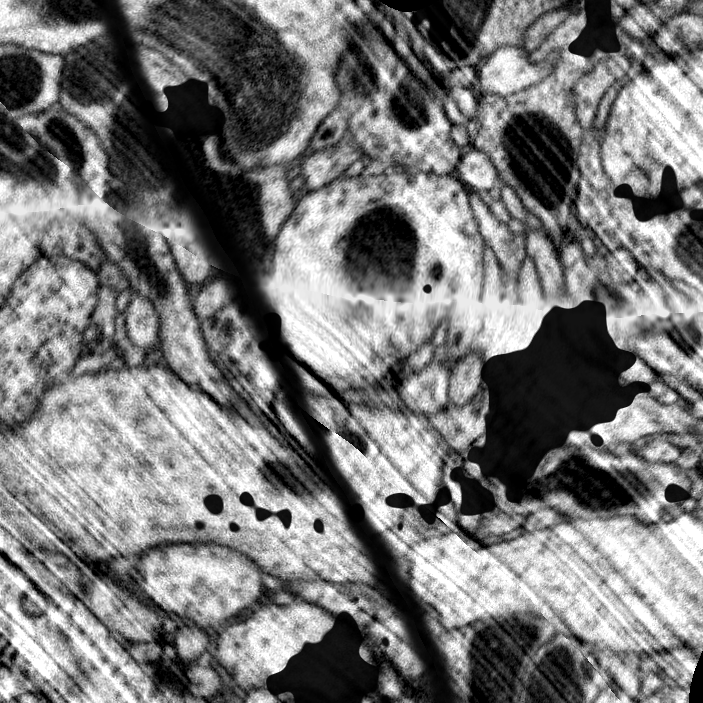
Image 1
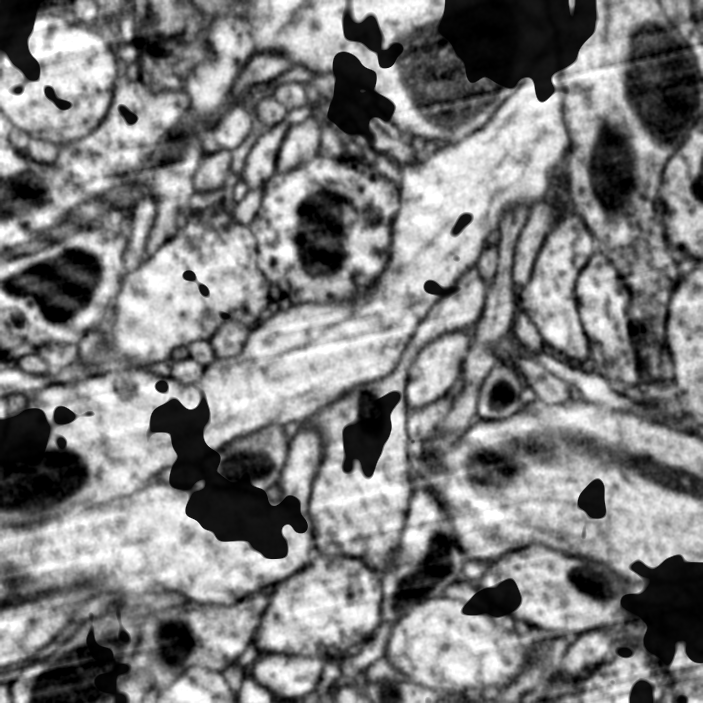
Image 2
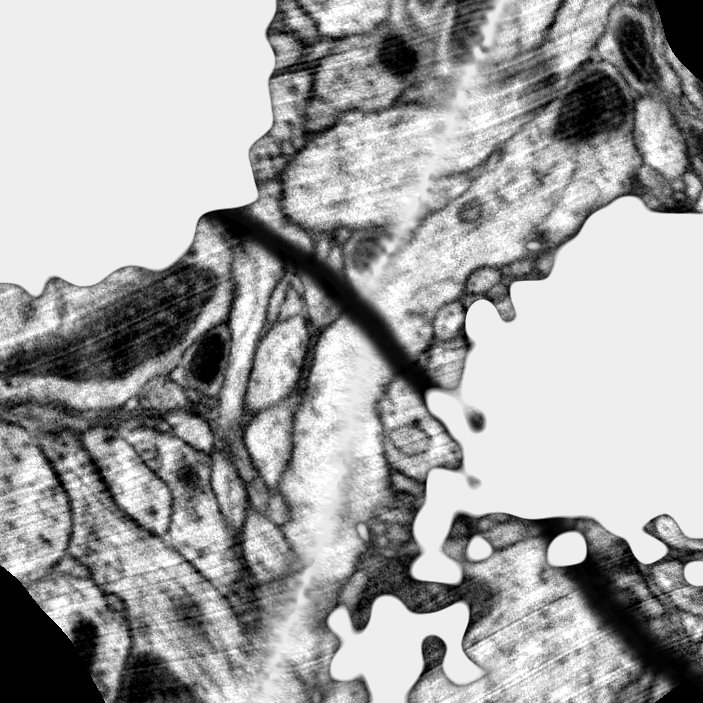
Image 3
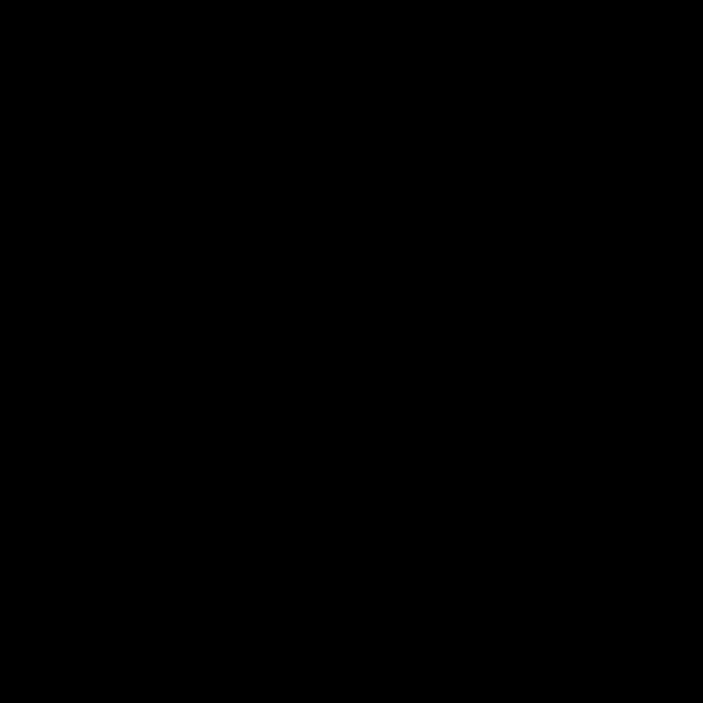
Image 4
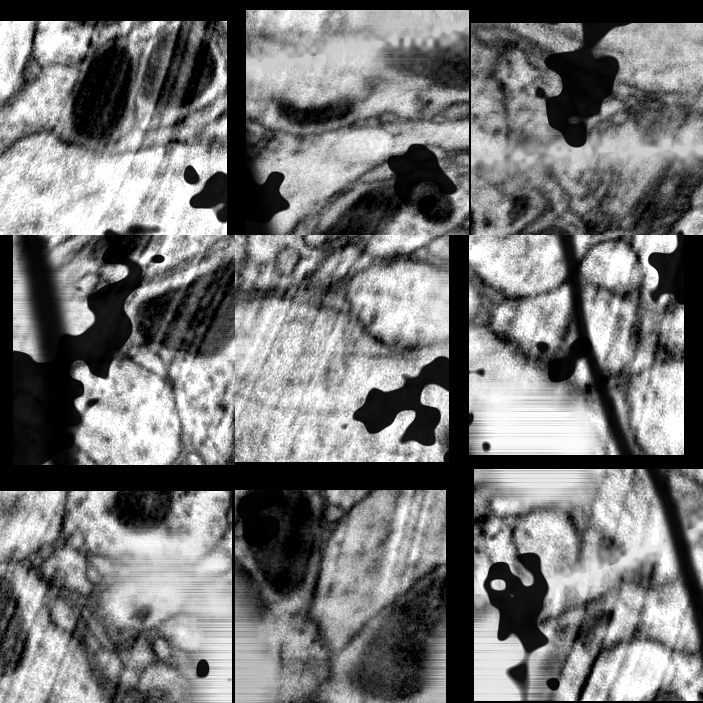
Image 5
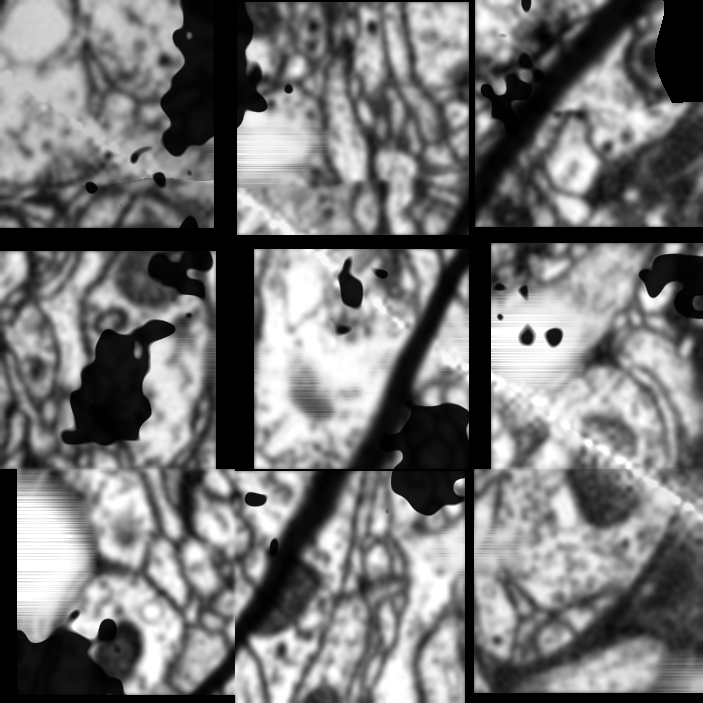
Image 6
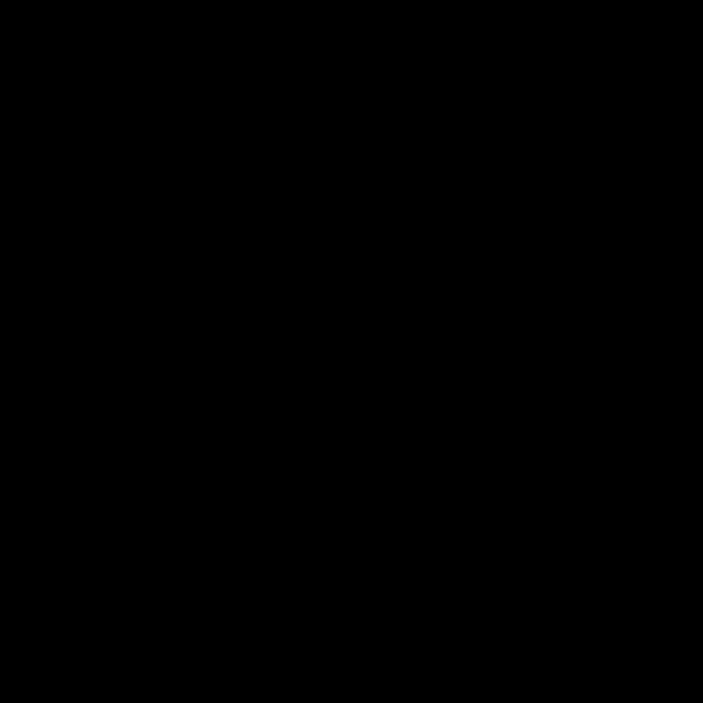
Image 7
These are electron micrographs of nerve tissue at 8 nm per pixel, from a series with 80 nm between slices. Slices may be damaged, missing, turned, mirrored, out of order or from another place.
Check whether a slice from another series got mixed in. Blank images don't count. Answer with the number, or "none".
6

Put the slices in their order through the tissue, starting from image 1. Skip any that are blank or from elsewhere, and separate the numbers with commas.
1, 5, 2, 3

